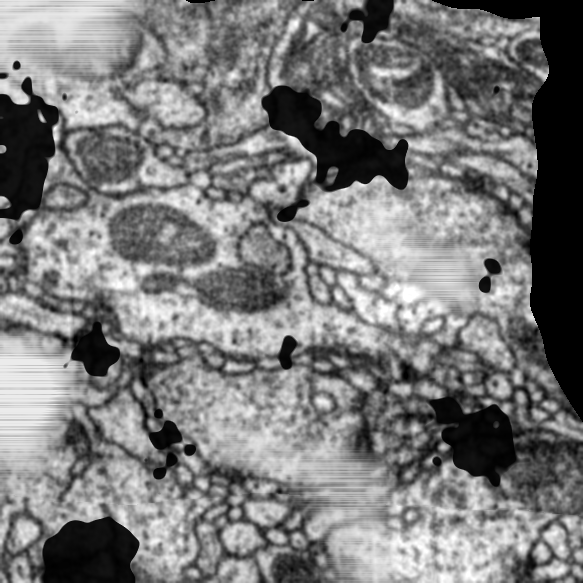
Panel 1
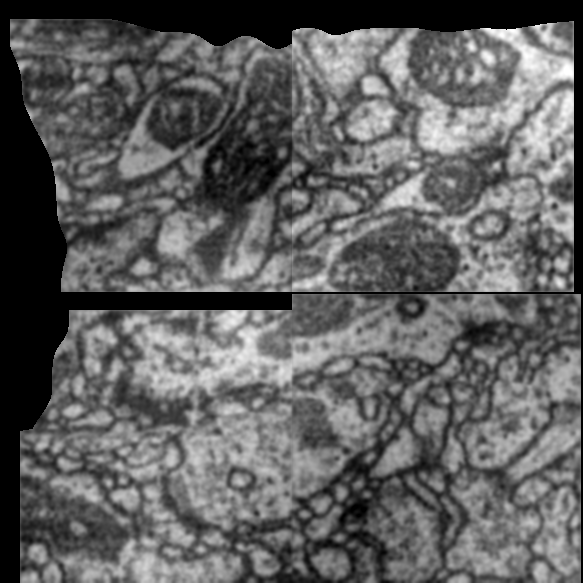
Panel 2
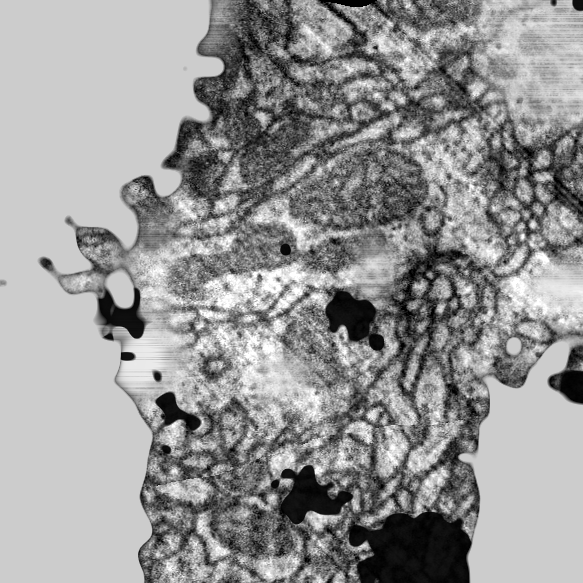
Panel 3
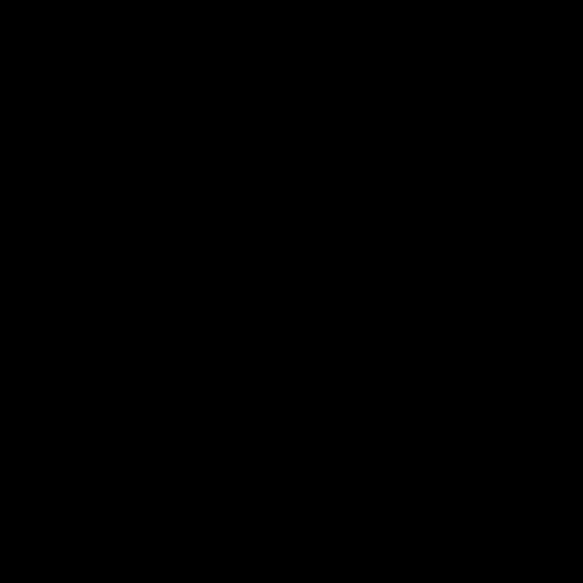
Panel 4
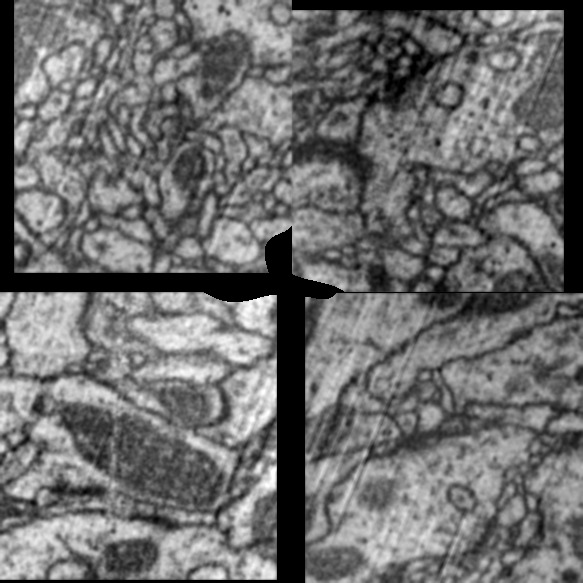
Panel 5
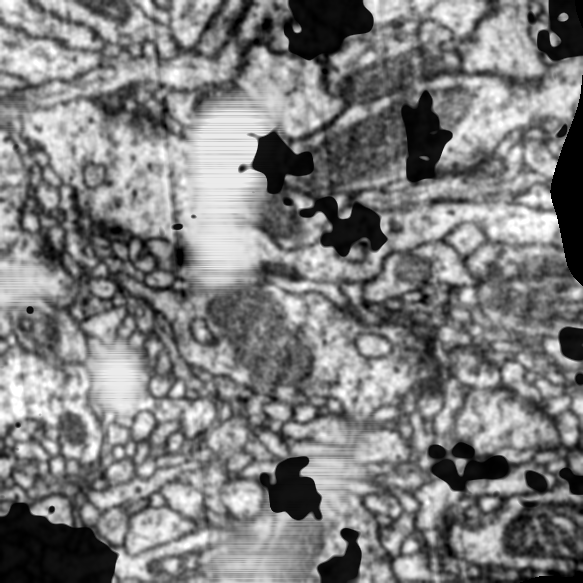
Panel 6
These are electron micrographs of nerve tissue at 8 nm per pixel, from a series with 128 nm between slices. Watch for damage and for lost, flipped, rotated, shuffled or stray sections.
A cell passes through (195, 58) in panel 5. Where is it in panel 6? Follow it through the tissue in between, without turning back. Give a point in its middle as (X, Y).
(104, 326)

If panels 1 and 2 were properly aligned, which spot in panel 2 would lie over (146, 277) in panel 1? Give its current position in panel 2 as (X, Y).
(423, 298)

